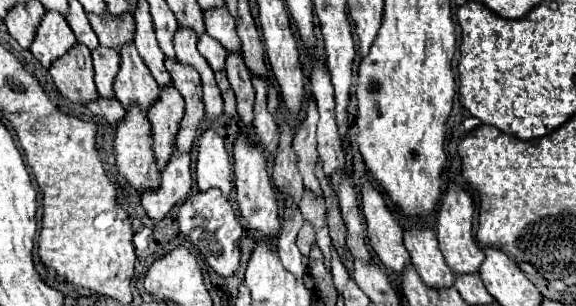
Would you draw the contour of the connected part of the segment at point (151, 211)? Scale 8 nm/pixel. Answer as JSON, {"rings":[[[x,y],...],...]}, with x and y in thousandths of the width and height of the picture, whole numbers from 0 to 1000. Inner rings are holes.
{"rings":[[[302,493],[295,533],[278,572],[278,611],[271,624],[250,624],[247,637],[247,676],[257,716],[267,729],[281,722],[302,670],[326,650],[330,605],[330,507]]]}

